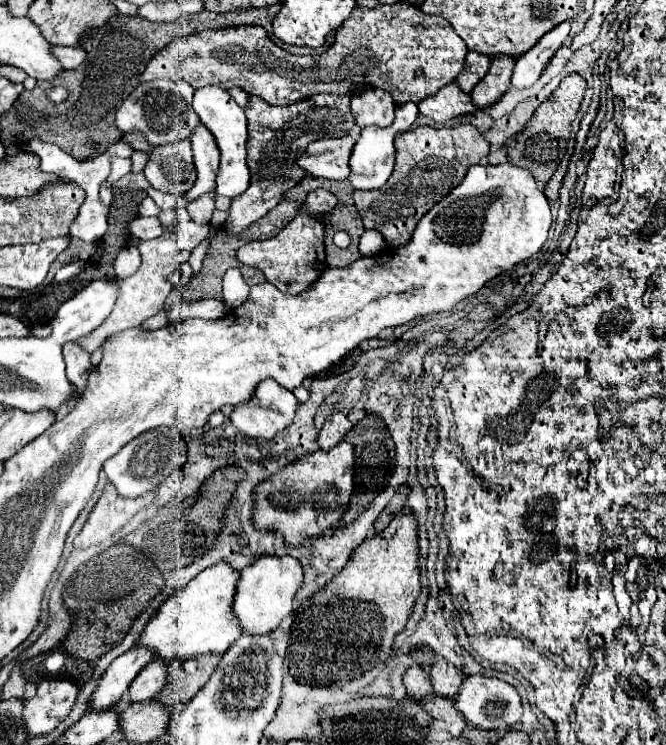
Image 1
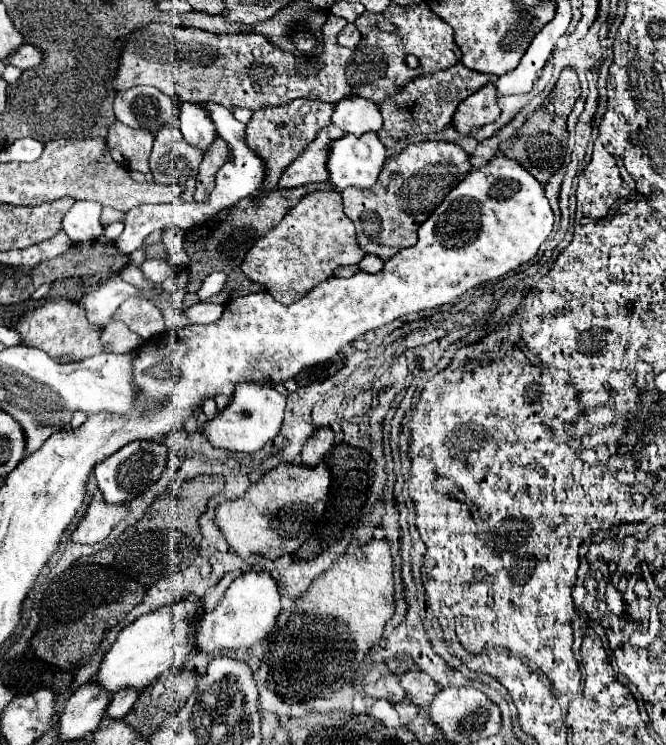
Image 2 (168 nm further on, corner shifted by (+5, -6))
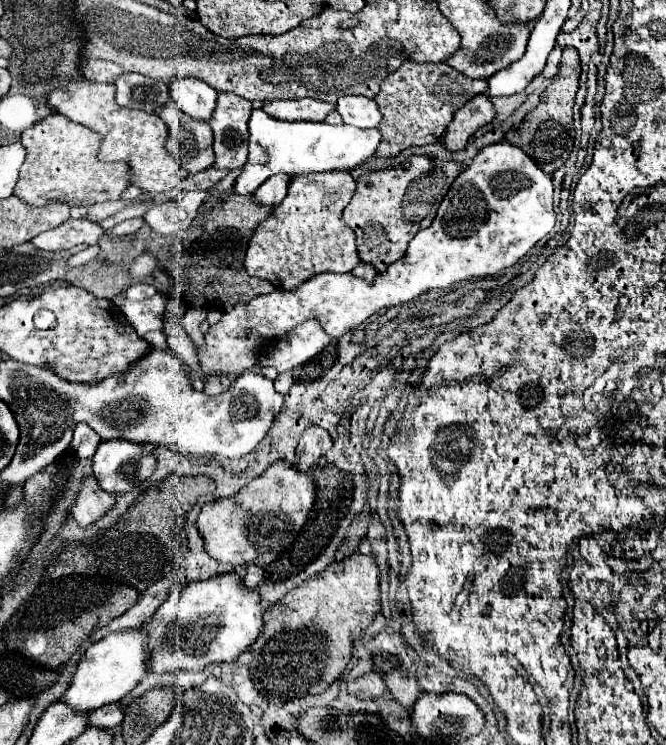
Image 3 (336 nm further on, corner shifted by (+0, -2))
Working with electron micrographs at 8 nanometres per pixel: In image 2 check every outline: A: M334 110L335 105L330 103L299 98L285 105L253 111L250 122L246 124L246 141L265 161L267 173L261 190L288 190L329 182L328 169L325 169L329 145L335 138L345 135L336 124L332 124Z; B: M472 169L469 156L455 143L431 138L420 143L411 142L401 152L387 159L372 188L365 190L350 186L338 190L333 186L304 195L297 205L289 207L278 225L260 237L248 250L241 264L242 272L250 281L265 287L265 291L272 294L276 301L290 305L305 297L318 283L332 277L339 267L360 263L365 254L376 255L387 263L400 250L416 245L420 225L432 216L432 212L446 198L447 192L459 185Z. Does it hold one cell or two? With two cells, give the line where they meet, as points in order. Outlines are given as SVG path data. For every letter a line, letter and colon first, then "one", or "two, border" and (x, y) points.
A: two, border (331, 124), (325, 125), (307, 147), (280, 173), (276, 181), (277, 187)
B: two, border (341, 190), (343, 212), (354, 226), (357, 245), (365, 253)

